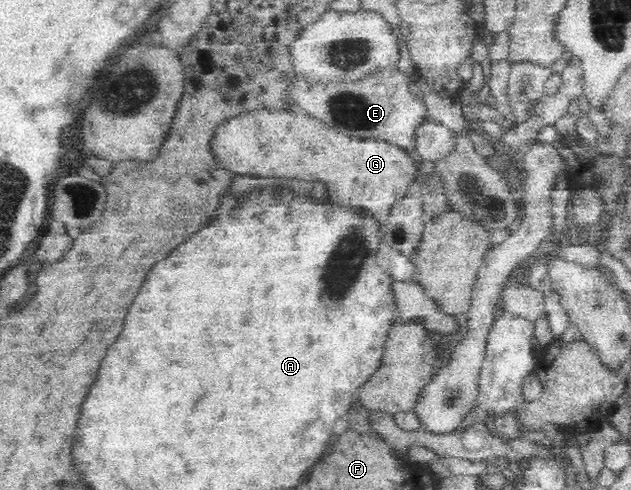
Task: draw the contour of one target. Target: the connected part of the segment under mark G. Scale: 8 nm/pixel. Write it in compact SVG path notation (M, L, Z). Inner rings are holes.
M299 107L250 110L224 120L212 138L211 152L218 164L234 175L294 178L324 183L332 203L366 208L385 226L392 206L407 196L418 164L405 149L374 138L358 138L334 130Z

